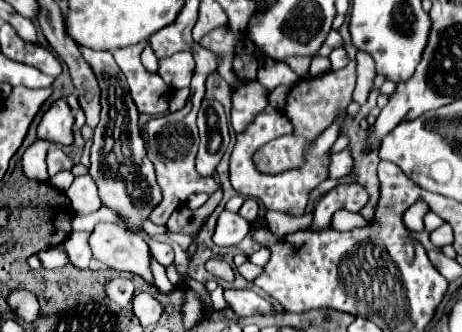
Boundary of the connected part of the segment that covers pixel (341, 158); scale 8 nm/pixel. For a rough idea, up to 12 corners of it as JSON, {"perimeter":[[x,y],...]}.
{"perimeter":[[348,151],[330,157],[328,177],[346,177],[352,169]]}

